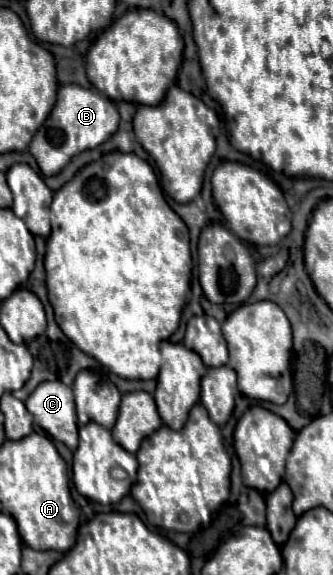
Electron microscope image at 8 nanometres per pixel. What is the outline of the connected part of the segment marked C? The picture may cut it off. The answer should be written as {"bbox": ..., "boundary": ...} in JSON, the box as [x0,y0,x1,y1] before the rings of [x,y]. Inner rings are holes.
{"bbox":[25,381,77,451],"boundary":[[[43,381],[25,401],[35,423],[71,451],[77,447],[77,413],[71,387],[61,381]]]}

